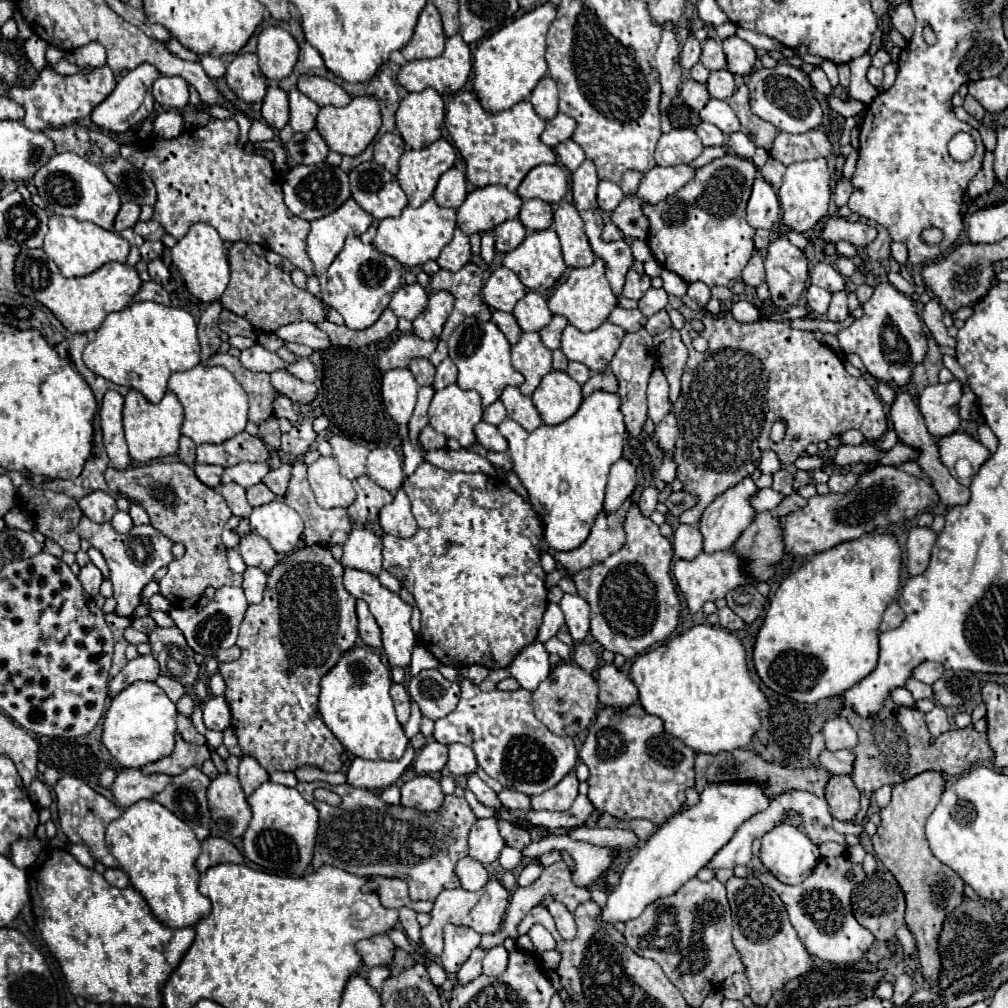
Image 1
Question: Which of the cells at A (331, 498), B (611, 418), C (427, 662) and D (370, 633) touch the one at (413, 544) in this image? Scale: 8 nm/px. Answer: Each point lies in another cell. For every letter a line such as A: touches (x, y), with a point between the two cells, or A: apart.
A: apart
B: touches (537, 516)
C: touches (430, 652)
D: apart

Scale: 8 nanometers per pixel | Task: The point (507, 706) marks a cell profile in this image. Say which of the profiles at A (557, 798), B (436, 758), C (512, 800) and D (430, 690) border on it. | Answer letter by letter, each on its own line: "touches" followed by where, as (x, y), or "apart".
A: touches (553, 785)
B: touches (439, 742)
C: touches (518, 791)
D: touches (456, 704)

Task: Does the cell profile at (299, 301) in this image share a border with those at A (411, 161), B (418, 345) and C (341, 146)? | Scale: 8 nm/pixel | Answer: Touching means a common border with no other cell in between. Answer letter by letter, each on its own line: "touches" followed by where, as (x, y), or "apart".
A: apart
B: apart
C: apart

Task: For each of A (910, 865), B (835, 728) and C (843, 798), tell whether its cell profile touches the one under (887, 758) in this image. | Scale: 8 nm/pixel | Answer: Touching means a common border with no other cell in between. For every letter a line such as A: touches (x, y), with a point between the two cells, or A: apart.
A: touches (920, 773)
B: touches (852, 727)
C: touches (854, 784)

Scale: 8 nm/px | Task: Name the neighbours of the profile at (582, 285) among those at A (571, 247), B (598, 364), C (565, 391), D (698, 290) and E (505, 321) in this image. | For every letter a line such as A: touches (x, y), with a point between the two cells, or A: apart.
A: touches (583, 266)
B: touches (587, 331)
C: apart
D: apart
E: apart

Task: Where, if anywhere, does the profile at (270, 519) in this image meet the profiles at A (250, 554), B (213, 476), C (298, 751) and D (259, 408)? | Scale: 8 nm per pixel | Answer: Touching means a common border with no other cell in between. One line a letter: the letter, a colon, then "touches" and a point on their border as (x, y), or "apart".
A: touches (267, 541)
B: apart
C: touches (293, 551)
D: apart

